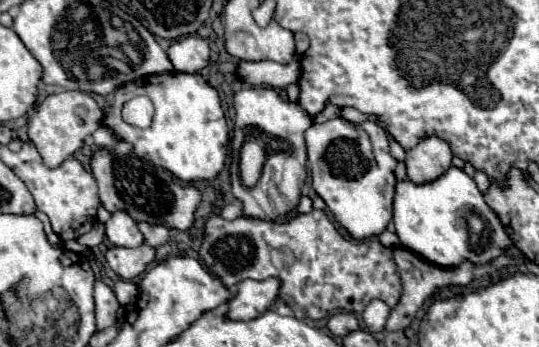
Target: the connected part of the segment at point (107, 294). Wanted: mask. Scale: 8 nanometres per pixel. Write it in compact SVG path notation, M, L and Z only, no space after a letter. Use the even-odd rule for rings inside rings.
M103 280L95 282L95 316L97 316L97 328L107 328L115 322L115 312L119 308L119 300L115 298L115 292L109 284Z

